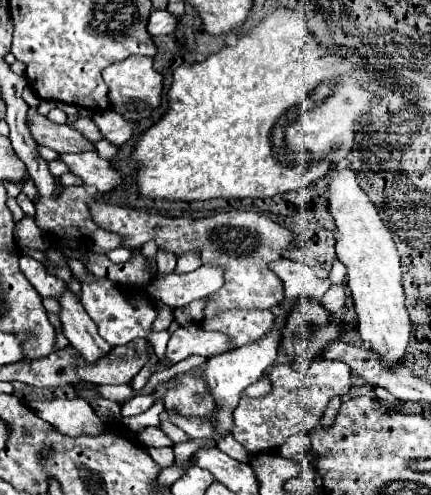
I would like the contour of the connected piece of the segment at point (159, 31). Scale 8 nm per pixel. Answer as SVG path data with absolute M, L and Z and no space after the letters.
M153 11L147 23L147 31L151 37L169 35L175 31L175 27L177 27L177 19L167 11Z

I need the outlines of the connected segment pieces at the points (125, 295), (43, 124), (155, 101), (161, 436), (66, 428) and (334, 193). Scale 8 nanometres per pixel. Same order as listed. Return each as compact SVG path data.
M93 277L91 281L83 281L81 283L83 287L83 293L81 293L81 303L85 307L85 311L89 313L89 317L97 323L99 327L99 335L111 343L113 347L117 345L125 345L129 341L133 341L135 337L145 337L145 339L151 339L153 347L155 347L155 355L159 357L159 361L165 361L165 345L169 341L169 333L167 331L161 331L161 333L149 333L151 329L151 323L155 319L155 307L153 307L153 301L143 297L139 307L131 307L129 305L129 291L107 281L107 279L97 279Z
M31 107L27 113L27 125L29 133L33 133L33 139L39 145L45 145L57 153L83 153L93 149L93 143L87 141L79 131L69 125L49 121L47 117L39 115L35 107Z
M133 55L125 61L113 63L103 71L103 79L109 87L109 109L125 117L127 121L141 121L153 113L161 105L161 89L163 77L153 69L151 57Z
M145 427L138 433L140 442L147 448L172 447L174 443L158 428Z
M55 399L55 401L25 401L45 417L55 429L65 435L85 435L97 433L103 427L103 421L93 413L91 405L85 399Z
M341 161L339 165L331 165L327 201L329 213L333 215L339 233L335 251L337 259L347 267L347 287L351 289L355 311L359 317L359 335L363 341L369 341L371 349L383 357L383 365L391 367L401 361L411 333L395 241L387 225L379 217L379 211L359 187L349 163Z

